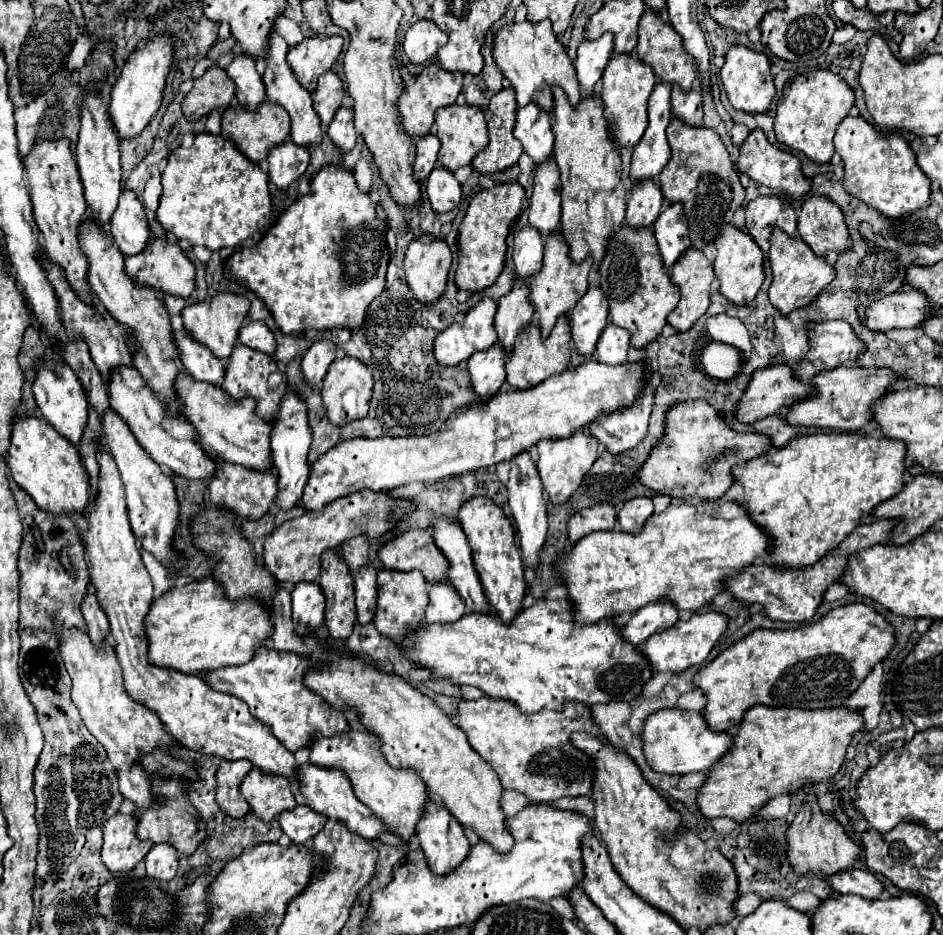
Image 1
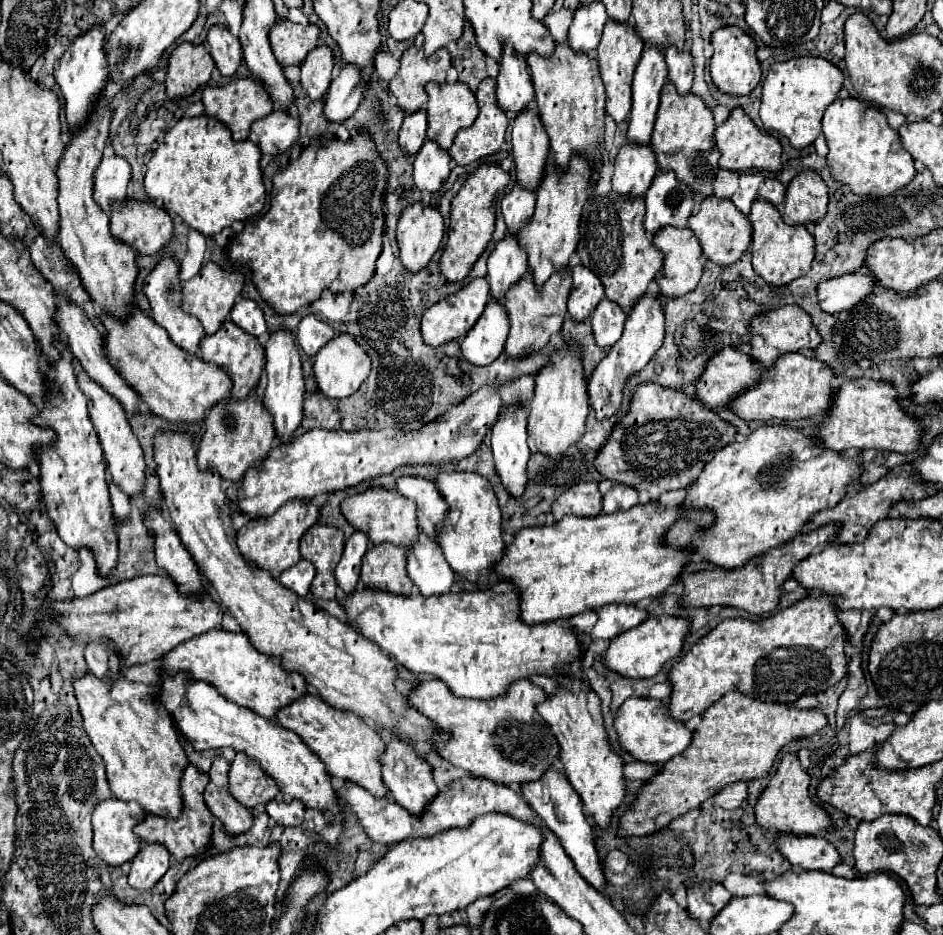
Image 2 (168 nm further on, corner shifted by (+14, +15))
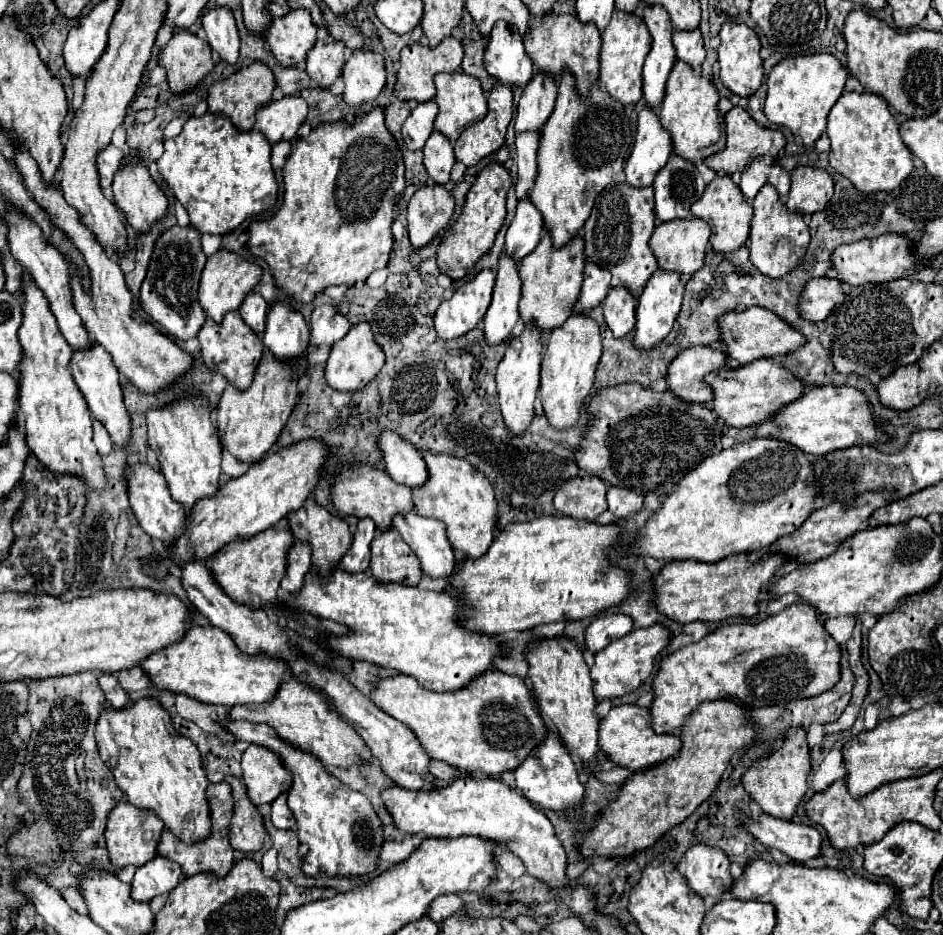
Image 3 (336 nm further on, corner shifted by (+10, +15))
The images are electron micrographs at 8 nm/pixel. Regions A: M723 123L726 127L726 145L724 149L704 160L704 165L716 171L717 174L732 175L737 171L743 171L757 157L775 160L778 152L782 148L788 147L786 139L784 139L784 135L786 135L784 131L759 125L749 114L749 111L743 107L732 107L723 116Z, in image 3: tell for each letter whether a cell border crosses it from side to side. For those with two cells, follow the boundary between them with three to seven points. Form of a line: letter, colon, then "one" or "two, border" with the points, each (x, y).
A: one

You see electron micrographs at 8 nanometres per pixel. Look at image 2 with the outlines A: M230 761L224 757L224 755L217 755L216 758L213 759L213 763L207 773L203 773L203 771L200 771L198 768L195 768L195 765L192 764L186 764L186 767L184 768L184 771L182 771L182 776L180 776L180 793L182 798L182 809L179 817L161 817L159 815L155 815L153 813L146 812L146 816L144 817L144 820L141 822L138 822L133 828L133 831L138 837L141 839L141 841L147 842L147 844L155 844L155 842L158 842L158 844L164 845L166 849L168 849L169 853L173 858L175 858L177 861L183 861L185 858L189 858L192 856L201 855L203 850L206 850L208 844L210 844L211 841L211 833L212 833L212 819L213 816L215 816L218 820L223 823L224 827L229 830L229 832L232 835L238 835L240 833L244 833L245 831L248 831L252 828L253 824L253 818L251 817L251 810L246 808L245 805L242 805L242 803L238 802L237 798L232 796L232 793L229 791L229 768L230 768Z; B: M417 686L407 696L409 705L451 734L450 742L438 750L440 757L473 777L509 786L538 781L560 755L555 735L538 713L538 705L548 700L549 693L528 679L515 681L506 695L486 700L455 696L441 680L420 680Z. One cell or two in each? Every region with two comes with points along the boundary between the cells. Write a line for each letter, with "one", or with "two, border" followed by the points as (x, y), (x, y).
A: two, border (207, 774), (208, 781), (203, 790), (202, 797), (208, 810), (213, 815)
B: one

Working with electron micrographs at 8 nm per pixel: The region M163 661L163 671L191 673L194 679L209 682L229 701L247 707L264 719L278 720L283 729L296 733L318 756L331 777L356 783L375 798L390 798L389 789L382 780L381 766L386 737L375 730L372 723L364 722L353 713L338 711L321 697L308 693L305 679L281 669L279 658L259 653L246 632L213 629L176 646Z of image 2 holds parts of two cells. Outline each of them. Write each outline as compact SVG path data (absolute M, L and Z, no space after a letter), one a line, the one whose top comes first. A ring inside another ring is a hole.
M222 628L213 629L176 646L163 657L163 661L163 671L170 674L180 671L191 673L194 679L209 682L229 701L247 707L268 720L275 720L282 707L307 692L305 679L281 669L279 658L259 653L246 632L230 633Z
M308 692L290 705L282 707L275 720L278 720L283 729L296 733L302 739L324 763L328 775L356 783L375 798L390 798L389 789L382 780L381 766L381 755L387 747L387 739L373 728L372 723L364 722L353 713L338 711L321 697Z

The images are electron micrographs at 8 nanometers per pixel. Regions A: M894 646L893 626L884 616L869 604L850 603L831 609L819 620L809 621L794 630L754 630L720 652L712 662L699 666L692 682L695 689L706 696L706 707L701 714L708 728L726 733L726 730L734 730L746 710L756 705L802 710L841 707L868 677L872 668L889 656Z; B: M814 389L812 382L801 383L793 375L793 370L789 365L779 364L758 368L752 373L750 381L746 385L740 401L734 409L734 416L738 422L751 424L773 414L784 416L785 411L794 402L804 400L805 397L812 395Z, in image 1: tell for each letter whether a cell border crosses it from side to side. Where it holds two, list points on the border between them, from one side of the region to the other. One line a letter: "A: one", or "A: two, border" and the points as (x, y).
A: one
B: one

